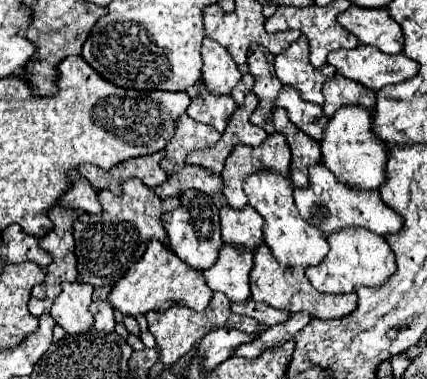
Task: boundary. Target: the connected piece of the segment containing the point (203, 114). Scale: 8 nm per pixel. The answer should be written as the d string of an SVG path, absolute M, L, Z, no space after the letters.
M200 79L200 95L192 97L190 105L188 105L188 117L192 117L194 121L206 123L210 127L214 127L218 133L222 133L226 129L226 123L230 119L230 115L236 111L236 103L230 95L214 95L206 89L206 85Z

